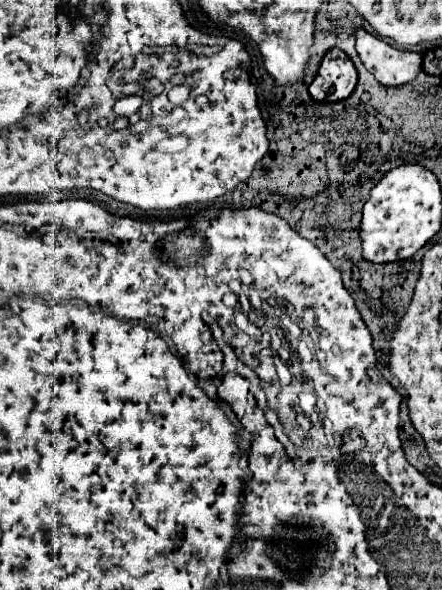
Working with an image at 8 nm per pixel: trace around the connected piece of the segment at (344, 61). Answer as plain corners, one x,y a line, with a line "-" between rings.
341,49
325,53
319,71
309,85
309,93
315,101
341,101
347,99
357,83
357,71

